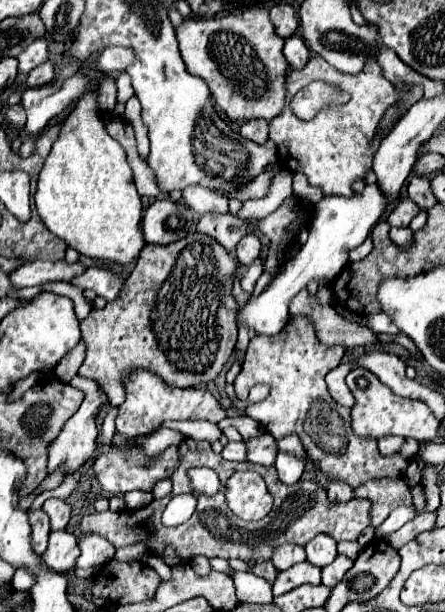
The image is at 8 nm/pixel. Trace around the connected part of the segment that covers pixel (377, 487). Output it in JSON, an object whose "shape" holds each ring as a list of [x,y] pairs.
{"shape":[[[384,477],[364,483],[354,493],[360,499],[368,497],[372,501],[372,527],[378,527],[400,505],[414,507],[410,487],[406,485],[406,481],[392,481]]]}

